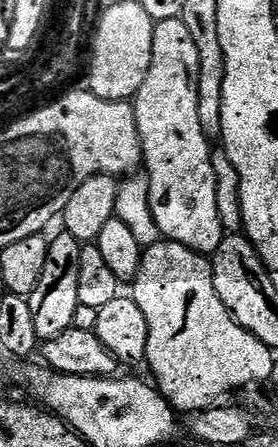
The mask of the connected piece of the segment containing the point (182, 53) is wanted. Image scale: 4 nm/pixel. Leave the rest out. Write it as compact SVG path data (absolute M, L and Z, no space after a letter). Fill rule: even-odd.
M184 17L156 23L151 68L135 99L152 212L166 239L184 242L209 256L219 248L227 231L219 220L211 142L205 137L203 124L199 124L198 76L199 48Z

